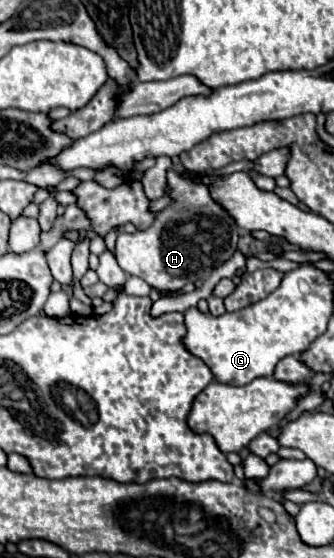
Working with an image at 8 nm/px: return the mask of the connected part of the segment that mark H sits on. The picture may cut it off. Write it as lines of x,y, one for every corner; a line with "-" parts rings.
173,168
167,170
167,184
171,186
169,194
175,198
175,202
161,210
151,228
133,234
119,232
115,242
115,258
123,272
145,280
155,290
181,290
187,284
203,282
217,266
221,266
233,256
233,252
237,250
237,224
217,202
213,202
207,186
187,182

